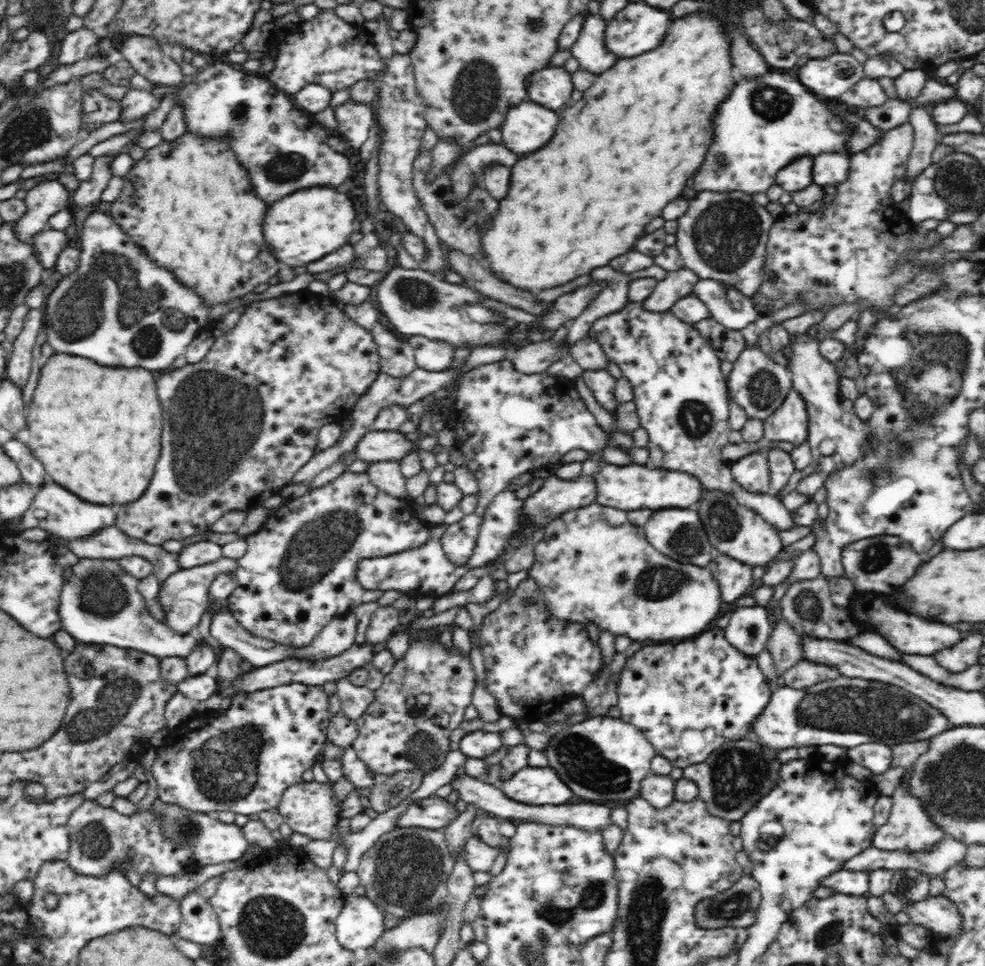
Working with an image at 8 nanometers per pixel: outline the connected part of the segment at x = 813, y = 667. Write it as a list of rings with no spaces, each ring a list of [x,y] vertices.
[[[804,660],[794,662],[792,666],[788,666],[788,670],[782,672],[784,683],[794,688],[808,688],[822,682],[822,679],[834,679],[838,675],[842,674],[833,666]]]

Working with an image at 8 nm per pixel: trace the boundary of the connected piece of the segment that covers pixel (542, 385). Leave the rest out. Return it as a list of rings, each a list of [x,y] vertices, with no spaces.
[[[510,357],[492,363],[480,363],[462,376],[454,392],[454,399],[446,411],[446,426],[456,432],[454,446],[463,454],[462,465],[469,468],[478,481],[476,510],[446,527],[441,538],[446,557],[455,566],[466,564],[472,557],[486,508],[497,494],[508,488],[516,476],[535,469],[550,469],[553,465],[558,465],[562,456],[570,450],[584,450],[588,454],[594,454],[602,453],[608,446],[623,451],[635,447],[632,432],[616,431],[614,436],[608,436],[608,431],[598,425],[596,417],[581,400],[574,380],[562,376],[546,376],[546,371],[542,374],[522,374],[515,369]]]

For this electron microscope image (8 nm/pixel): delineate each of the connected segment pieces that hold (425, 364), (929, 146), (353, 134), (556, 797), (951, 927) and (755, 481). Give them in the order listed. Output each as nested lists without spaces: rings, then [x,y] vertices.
[[[416,335],[409,336],[408,342],[414,348],[418,368],[438,372],[445,371],[452,364],[455,350],[450,341]]]
[[[917,107],[911,113],[908,123],[914,128],[915,142],[905,176],[913,181],[916,176],[922,174],[924,168],[932,164],[932,156],[940,134],[936,129],[937,124],[931,120],[930,108]]]
[[[349,100],[334,110],[342,138],[350,147],[360,149],[370,136],[374,122],[372,109],[367,104]]]
[[[550,766],[521,767],[502,779],[502,791],[506,797],[527,805],[562,805],[572,800],[572,794]]]
[[[929,895],[920,902],[904,901],[902,910],[908,914],[910,922],[925,926],[929,930],[955,935],[961,929],[961,918],[953,902],[941,895]]]
[[[764,452],[746,454],[730,465],[734,479],[748,492],[766,494],[771,492],[768,457]]]

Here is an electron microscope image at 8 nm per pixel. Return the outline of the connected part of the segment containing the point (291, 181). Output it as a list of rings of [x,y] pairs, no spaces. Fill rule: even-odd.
[[[214,64],[212,68],[197,71],[197,75],[189,78],[189,82],[180,88],[176,105],[182,105],[187,131],[198,138],[216,138],[228,136],[230,148],[234,154],[240,154],[240,162],[252,170],[252,182],[256,182],[256,194],[272,206],[272,202],[284,198],[284,194],[292,194],[292,190],[300,190],[300,186],[332,186],[344,184],[350,176],[350,161],[342,153],[337,153],[328,146],[330,137],[327,128],[322,127],[312,118],[304,118],[299,108],[290,104],[290,96],[278,89],[269,80],[256,76],[248,76],[240,70],[234,70],[230,64]]]

